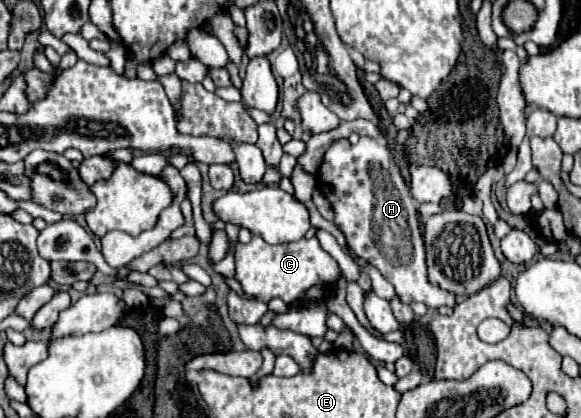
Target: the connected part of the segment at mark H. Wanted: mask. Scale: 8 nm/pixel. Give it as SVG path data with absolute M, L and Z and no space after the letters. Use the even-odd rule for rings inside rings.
M360 138L356 146L340 140L326 150L318 178L320 190L336 212L334 224L346 236L348 246L380 270L404 304L424 302L432 310L456 304L454 294L430 284L426 278L416 204L386 144L374 138Z

